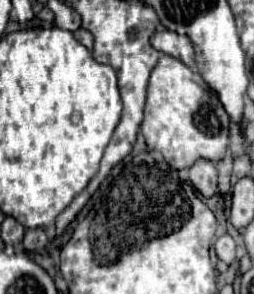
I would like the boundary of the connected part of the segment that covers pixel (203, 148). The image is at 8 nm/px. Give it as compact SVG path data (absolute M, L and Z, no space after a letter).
M161 55L151 71L141 133L149 149L159 149L173 169L191 167L197 159L221 161L229 147L229 115L217 95L179 59Z

